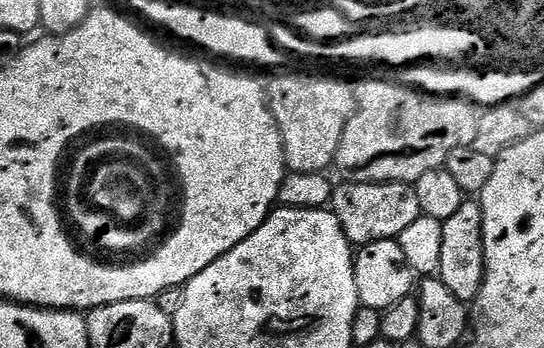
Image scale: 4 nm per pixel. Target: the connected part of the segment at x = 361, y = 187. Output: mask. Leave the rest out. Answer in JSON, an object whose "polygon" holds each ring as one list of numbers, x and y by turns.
{"polygon":[[348,180,335,187,332,192,330,209,336,215,338,224,342,224,342,232,348,237,348,241,353,247,359,248,377,242,378,240,396,240,399,239,400,233,414,220,421,216,418,196,416,195,415,185,406,182,361,182,359,180]]}

